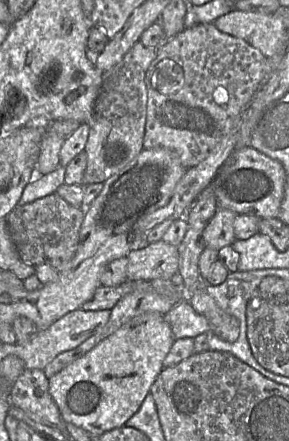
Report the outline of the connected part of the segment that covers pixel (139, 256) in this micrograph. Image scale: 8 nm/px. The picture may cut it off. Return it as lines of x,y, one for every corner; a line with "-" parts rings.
162,240
145,248
131,250
126,256
128,280
172,280
178,275
178,246

